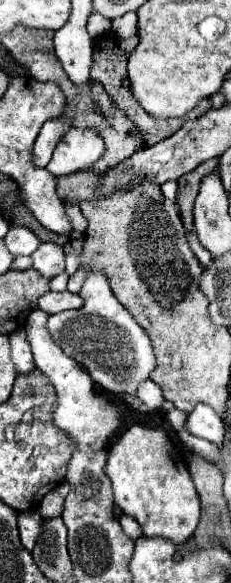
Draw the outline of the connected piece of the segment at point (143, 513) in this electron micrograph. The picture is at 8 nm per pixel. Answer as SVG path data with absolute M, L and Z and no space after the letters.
M133 425L107 449L105 473L113 483L115 503L125 515L137 519L143 535L165 537L175 543L187 541L199 523L199 497L195 493L187 463L171 445L163 429Z

